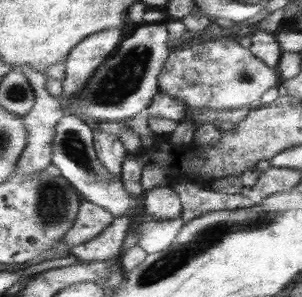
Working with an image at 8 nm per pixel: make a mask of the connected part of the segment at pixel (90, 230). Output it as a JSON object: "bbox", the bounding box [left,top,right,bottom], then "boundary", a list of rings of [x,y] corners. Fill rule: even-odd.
{"bbox":[65,197,116,247],"boundary":[[[82,197],[82,205],[76,226],[65,236],[65,242],[69,246],[77,247],[104,234],[116,219],[113,212],[88,201],[86,197]]]}

